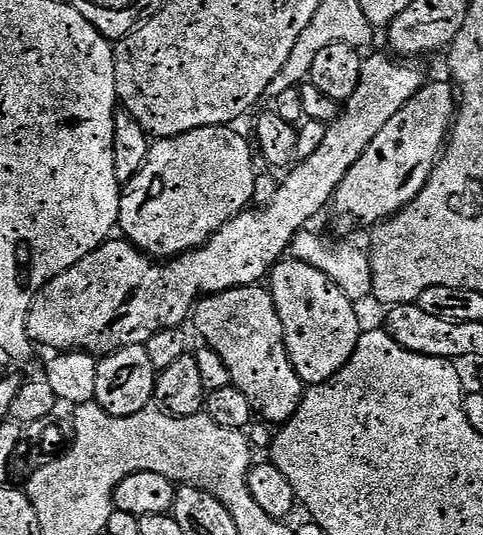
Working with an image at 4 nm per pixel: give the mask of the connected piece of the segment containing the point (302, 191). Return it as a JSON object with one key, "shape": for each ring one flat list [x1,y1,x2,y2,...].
{"shape":[[390,55,371,56,362,61,360,81,352,96,346,100,339,117,327,125,325,138,321,146,307,160,300,160,282,177,276,193,269,203,256,207,256,212,244,210,232,220,225,222,203,247,184,252,174,258,167,258,162,263,156,262,146,252,139,251,126,238,108,239,107,243,93,250,81,262,53,278,35,295,31,309,27,312,27,334,36,345,44,344,51,350,78,350,92,354,108,354,131,344,146,345,147,339,163,328,179,328,188,323,201,297,206,298,216,292,228,292,231,288,251,288,259,279,266,277,271,269,284,259,291,240,300,229,306,229,310,220,332,203,337,186,345,174,365,154,369,142,385,130,385,122,393,118,412,100,420,88,424,87,423,72,414,68,411,62,396,62]]}

